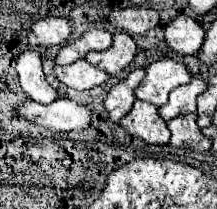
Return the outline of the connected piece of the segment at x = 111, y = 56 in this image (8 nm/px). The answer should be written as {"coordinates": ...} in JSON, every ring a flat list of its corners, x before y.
{"coordinates":[[117,31,113,33,113,45,107,51,91,51,85,55,85,61,109,75,119,75,133,61,135,51,135,41,127,33]]}

